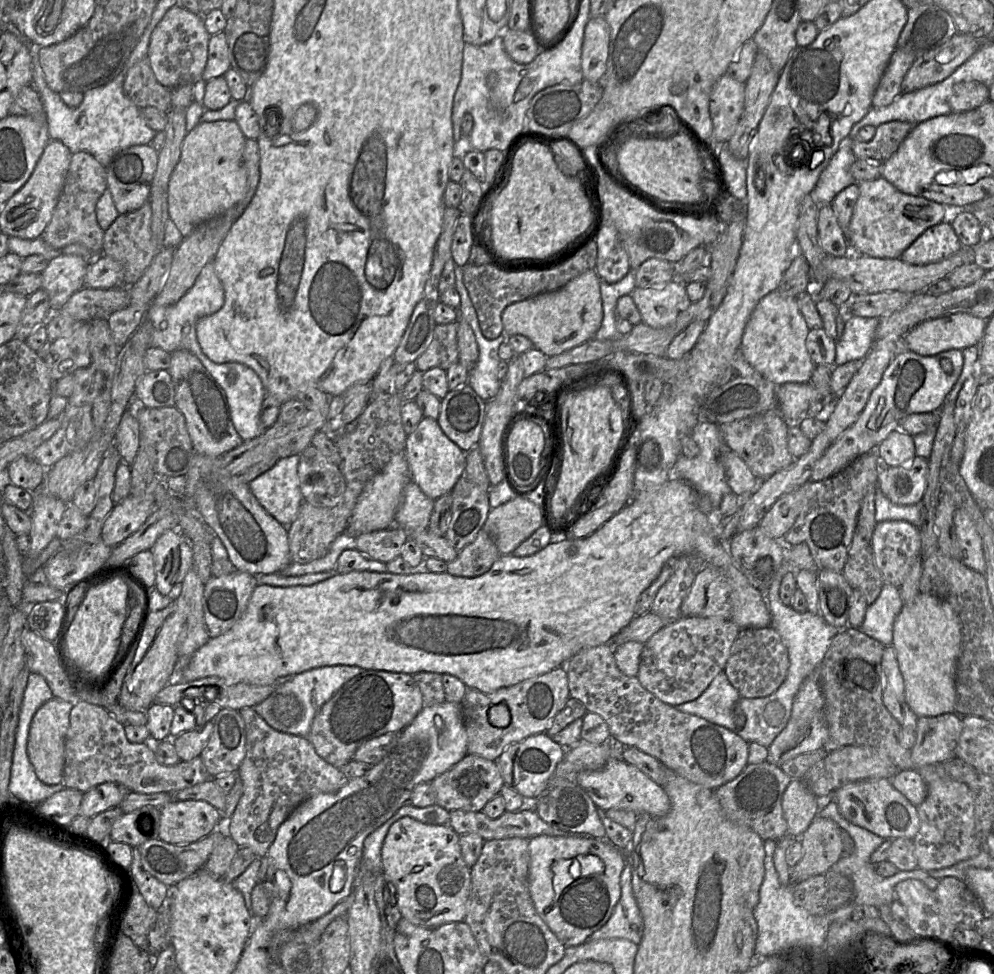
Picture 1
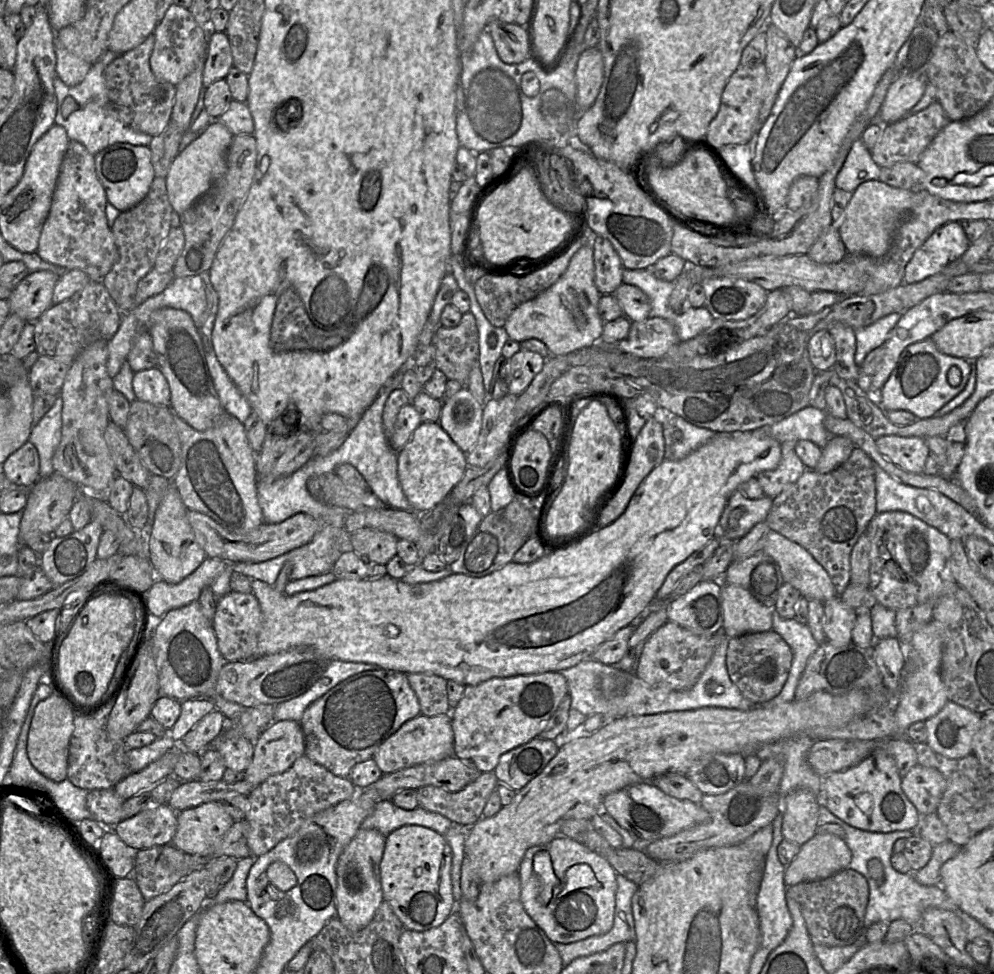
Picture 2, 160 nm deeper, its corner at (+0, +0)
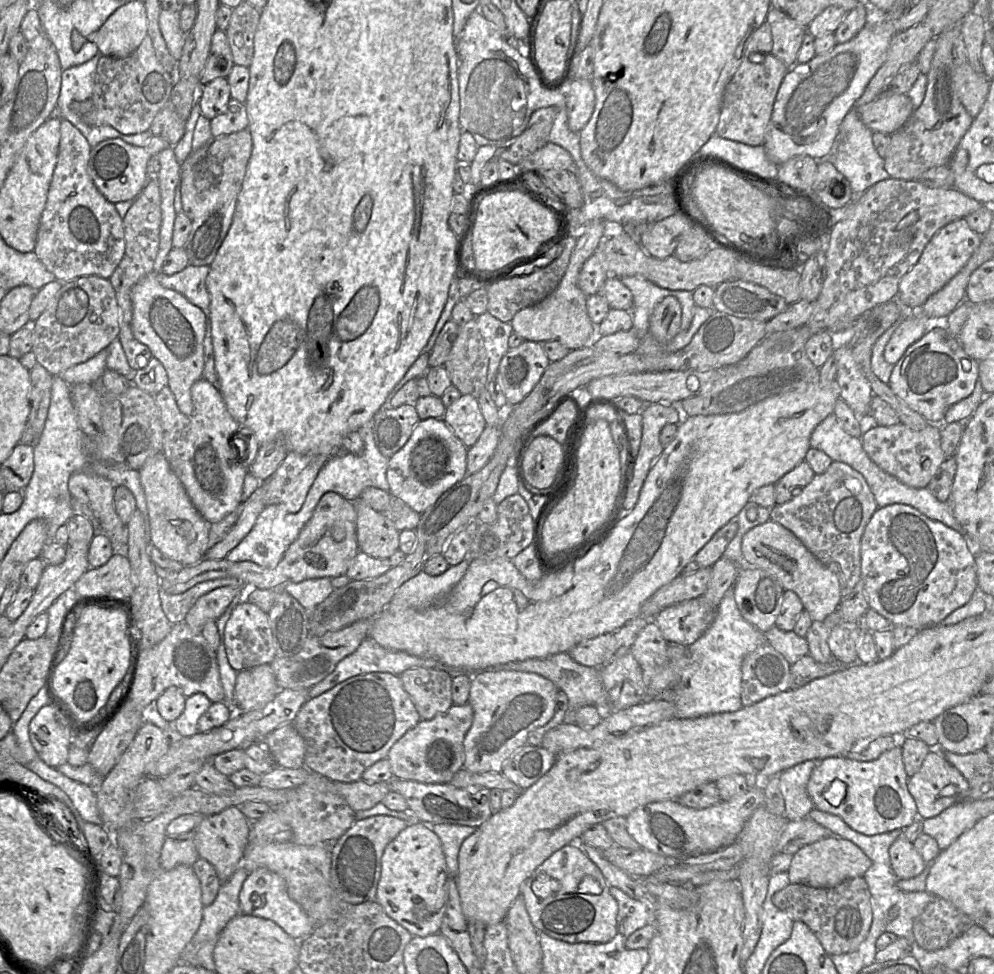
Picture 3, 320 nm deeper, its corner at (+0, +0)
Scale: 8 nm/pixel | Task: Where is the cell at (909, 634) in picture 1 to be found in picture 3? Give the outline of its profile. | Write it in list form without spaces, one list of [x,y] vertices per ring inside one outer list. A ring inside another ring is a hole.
[[[901,747],[882,753],[872,761],[857,761],[845,756],[833,756],[817,762],[809,781],[807,792],[814,807],[839,816],[847,825],[865,835],[875,835],[895,829],[905,829],[918,815],[916,803],[907,788],[908,775],[905,771]]]

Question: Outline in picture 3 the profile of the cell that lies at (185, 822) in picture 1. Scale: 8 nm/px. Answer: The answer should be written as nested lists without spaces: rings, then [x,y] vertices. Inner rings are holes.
[[[231,806],[219,813],[205,816],[194,829],[199,858],[209,861],[215,867],[221,884],[241,865],[241,858],[249,842],[250,823],[239,807]]]

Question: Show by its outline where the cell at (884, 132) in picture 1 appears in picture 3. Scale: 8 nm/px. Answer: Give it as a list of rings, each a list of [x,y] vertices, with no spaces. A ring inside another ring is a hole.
[[[958,26],[948,28],[937,38],[936,51],[927,75],[927,88],[922,104],[914,110],[907,122],[896,132],[890,135],[891,141],[884,157],[884,168],[890,178],[901,180],[917,180],[922,173],[930,168],[948,165],[957,146],[971,127],[974,118],[967,112],[956,93],[954,85],[954,69],[952,47],[956,37],[961,35]]]

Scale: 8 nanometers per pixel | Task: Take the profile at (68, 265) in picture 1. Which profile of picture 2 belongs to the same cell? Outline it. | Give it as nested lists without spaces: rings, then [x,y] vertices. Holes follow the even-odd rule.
[[[48,270],[29,273],[7,299],[12,314],[35,322],[53,304],[52,296],[59,276]]]

